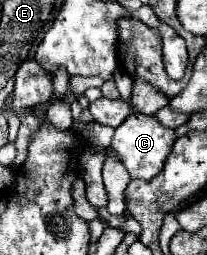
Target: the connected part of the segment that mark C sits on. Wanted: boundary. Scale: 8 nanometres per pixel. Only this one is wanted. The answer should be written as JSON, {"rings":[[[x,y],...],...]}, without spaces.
{"rings":[[[135,113],[135,115],[129,115],[115,129],[115,135],[113,135],[113,141],[111,141],[111,149],[115,149],[117,157],[125,165],[127,173],[131,175],[131,179],[151,181],[155,175],[161,173],[163,163],[165,163],[173,143],[175,143],[175,131],[173,129],[165,129],[163,125],[159,125],[159,121],[153,115]]]}

